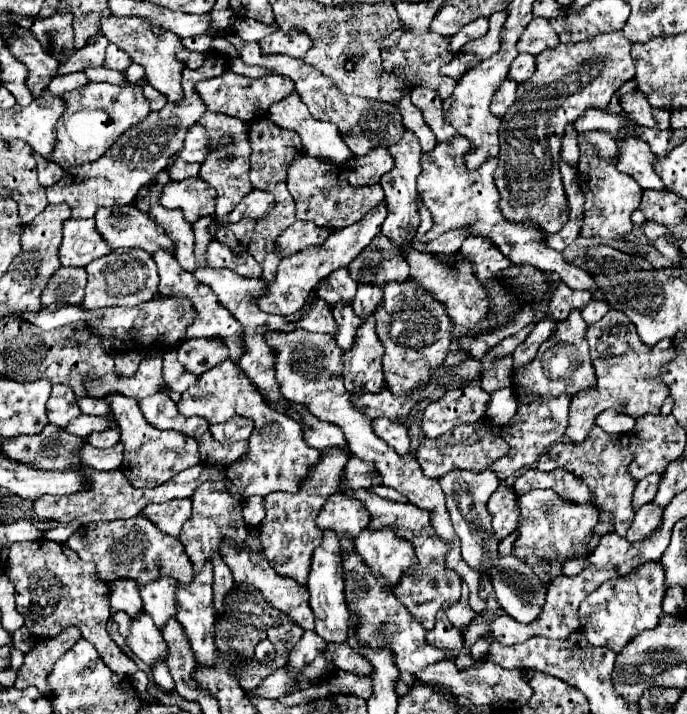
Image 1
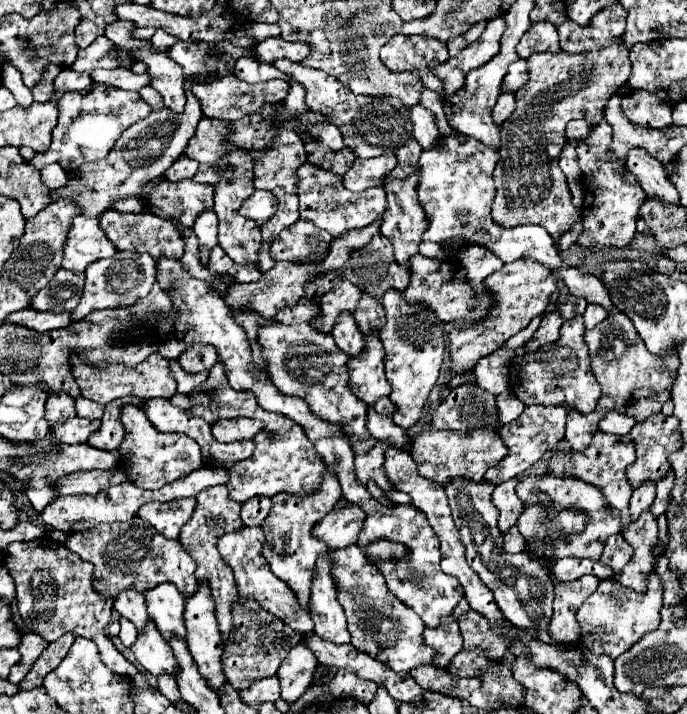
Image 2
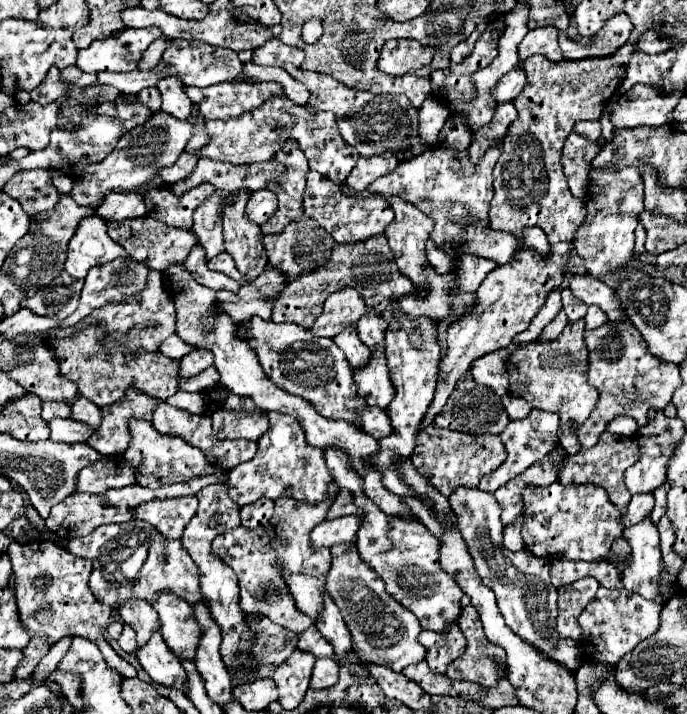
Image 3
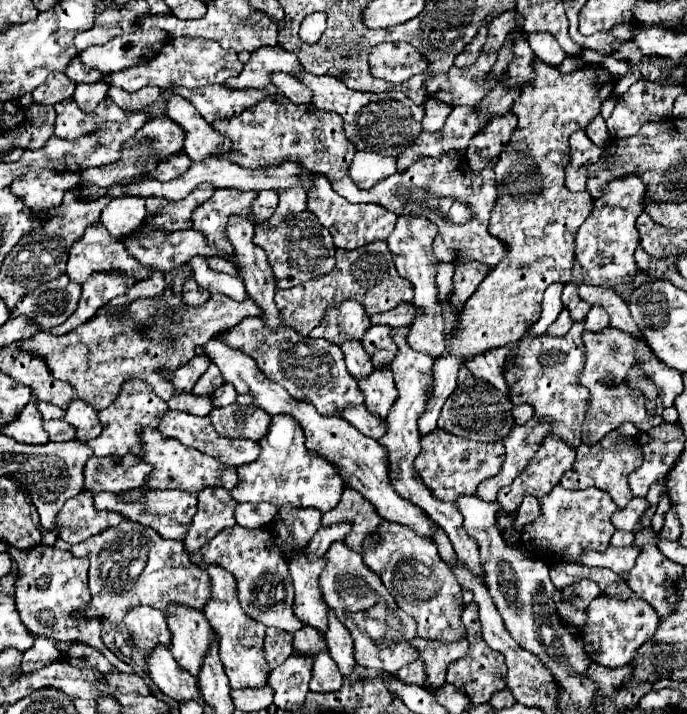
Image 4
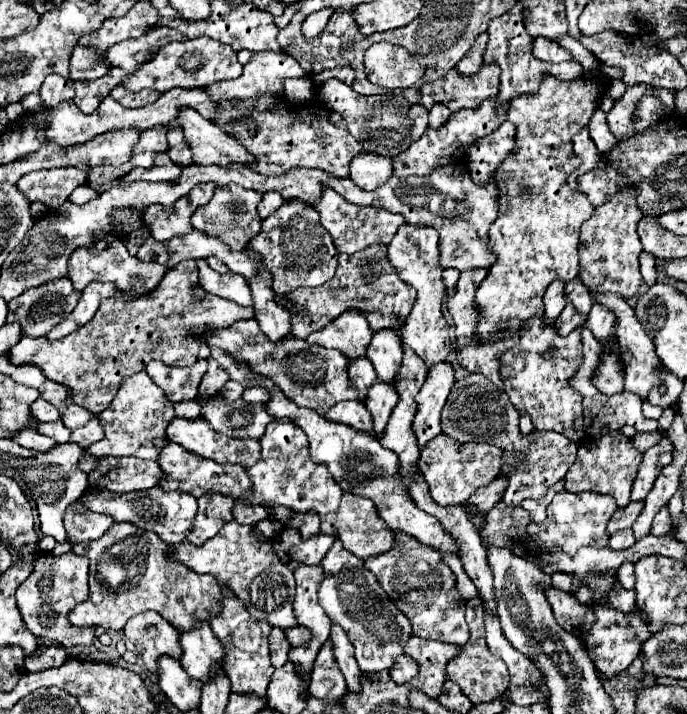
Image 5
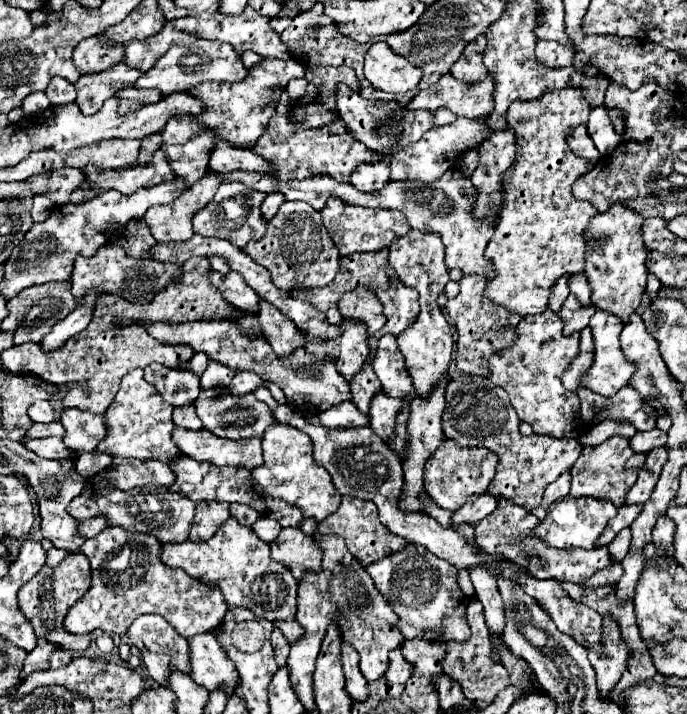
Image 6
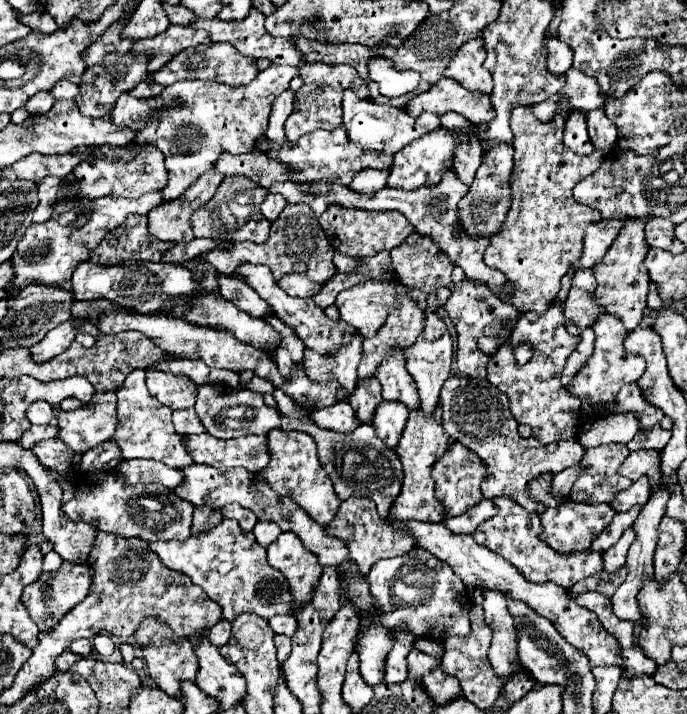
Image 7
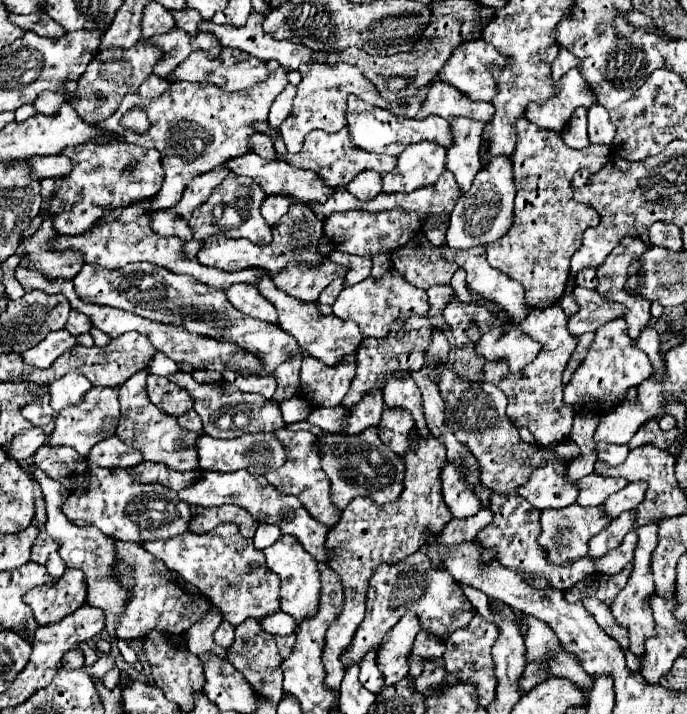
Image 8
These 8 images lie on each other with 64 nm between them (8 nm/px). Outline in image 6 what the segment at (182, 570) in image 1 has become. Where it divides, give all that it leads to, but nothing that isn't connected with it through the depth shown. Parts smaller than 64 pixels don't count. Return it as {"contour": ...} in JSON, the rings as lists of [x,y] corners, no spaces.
{"contour":[[[112,526],[100,536],[86,540],[80,552],[90,560],[92,586],[84,600],[74,604],[64,618],[64,628],[72,634],[90,634],[96,628],[108,634],[124,634],[136,616],[152,612],[164,616],[178,634],[188,638],[216,628],[228,610],[220,588],[204,584],[160,560],[162,544],[156,536]]]}

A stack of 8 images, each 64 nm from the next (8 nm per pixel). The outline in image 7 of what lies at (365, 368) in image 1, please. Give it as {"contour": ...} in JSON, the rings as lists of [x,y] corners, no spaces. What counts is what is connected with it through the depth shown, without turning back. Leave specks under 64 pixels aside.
{"contour":[[[382,400],[376,406],[372,426],[374,426],[376,434],[380,436],[380,440],[388,448],[396,448],[396,444],[398,444],[398,440],[402,436],[406,420],[408,420],[408,408],[404,404]]]}

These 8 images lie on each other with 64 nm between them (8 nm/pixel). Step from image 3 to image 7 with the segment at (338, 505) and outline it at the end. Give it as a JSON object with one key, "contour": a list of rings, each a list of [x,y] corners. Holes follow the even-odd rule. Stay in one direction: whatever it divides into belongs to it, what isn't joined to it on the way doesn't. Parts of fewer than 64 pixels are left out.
{"contour":[[[348,498],[342,502],[338,514],[334,516],[334,520],[324,528],[326,534],[336,536],[340,540],[346,542],[348,546],[348,558],[354,560],[360,568],[360,572],[366,576],[366,572],[370,570],[370,566],[382,558],[392,558],[392,556],[402,556],[406,554],[410,548],[414,548],[414,540],[412,536],[408,536],[406,532],[400,532],[396,528],[392,528],[390,524],[386,524],[378,512],[376,506],[372,504],[372,500],[368,498]],[[370,536],[374,536],[374,540],[368,540]]]}

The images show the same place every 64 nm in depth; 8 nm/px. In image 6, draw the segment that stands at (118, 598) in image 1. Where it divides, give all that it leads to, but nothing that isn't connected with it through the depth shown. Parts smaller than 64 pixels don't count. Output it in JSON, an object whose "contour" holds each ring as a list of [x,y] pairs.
{"contour":[[[144,614],[138,616],[130,628],[126,630],[126,638],[128,642],[132,642],[140,654],[142,654],[142,662],[146,664],[148,674],[162,686],[166,686],[166,678],[170,670],[180,670],[188,674],[188,644],[184,636],[178,636],[178,632],[162,618],[156,614]]]}

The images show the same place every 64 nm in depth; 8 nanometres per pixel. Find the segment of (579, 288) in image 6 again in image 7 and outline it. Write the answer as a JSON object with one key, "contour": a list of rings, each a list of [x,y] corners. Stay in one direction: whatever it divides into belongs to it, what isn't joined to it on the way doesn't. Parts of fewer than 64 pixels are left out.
{"contour":[[[576,270],[572,276],[572,288],[580,288],[580,290],[592,294],[596,288],[596,280],[594,280],[592,272],[590,270]]]}

